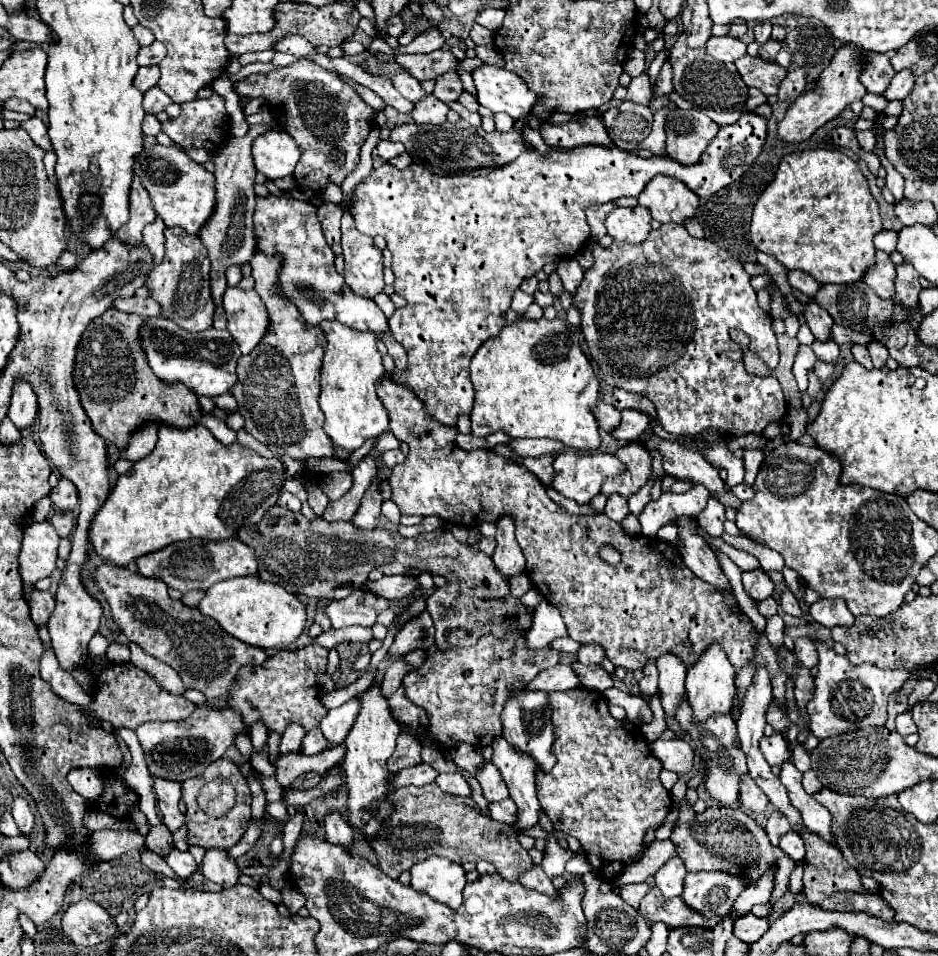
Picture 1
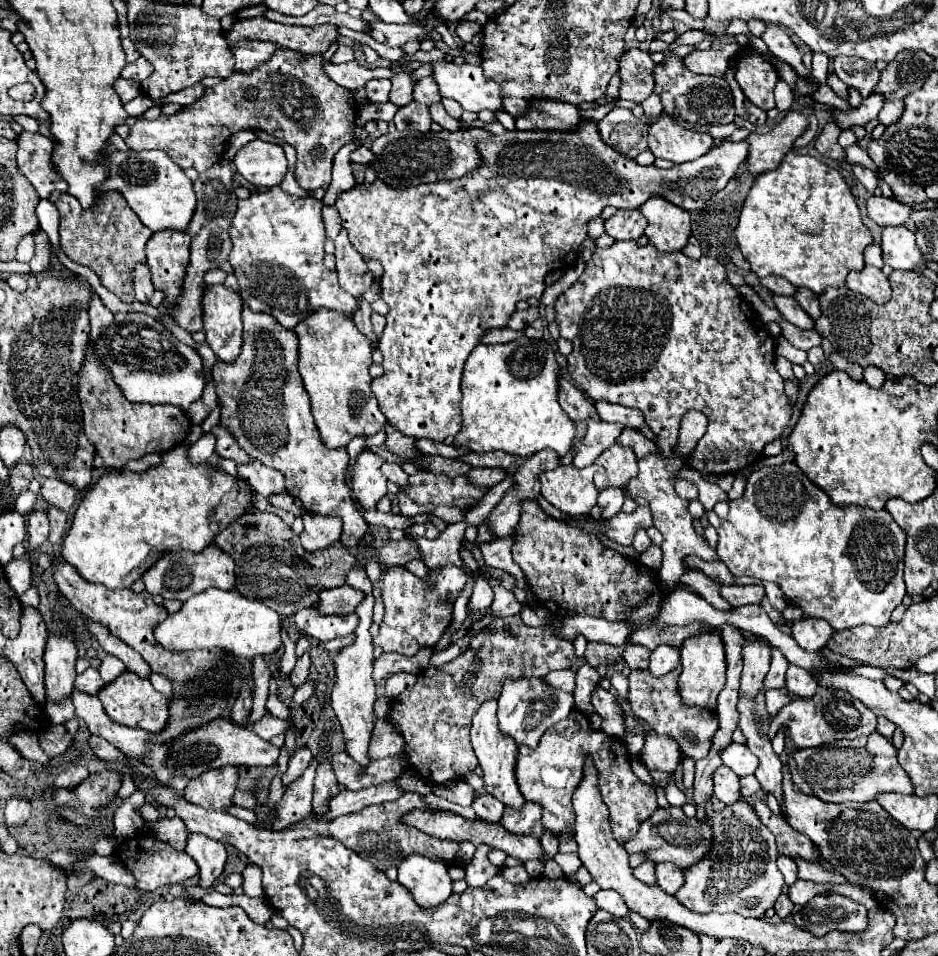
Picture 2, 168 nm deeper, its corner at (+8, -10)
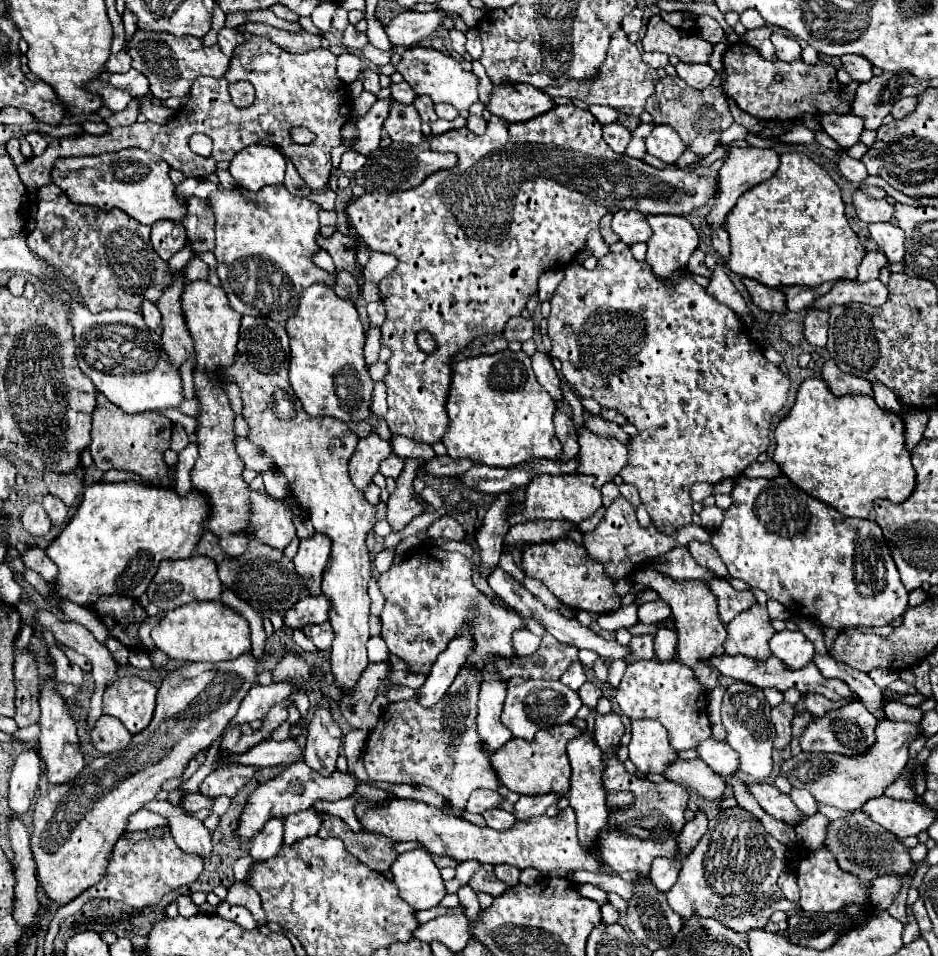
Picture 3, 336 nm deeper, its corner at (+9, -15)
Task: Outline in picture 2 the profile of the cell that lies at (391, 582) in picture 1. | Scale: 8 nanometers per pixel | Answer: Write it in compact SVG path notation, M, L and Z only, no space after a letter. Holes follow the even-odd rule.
M336 587L320 593L320 611L332 615L348 615L354 613L358 603L362 603L362 591L354 591L354 587Z

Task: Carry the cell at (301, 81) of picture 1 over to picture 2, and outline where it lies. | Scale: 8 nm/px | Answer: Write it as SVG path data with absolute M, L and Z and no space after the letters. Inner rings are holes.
M280 49L260 69L254 69L250 73L232 73L230 77L226 77L216 87L210 87L202 99L198 99L196 103L192 103L188 107L182 107L174 115L160 115L154 121L140 117L136 121L136 125L132 127L132 133L126 139L126 145L134 151L162 149L178 167L182 167L182 169L192 167L198 173L202 173L202 171L210 169L212 163L220 161L220 155L224 152L226 141L232 137L234 131L262 129L262 131L278 137L280 141L284 141L296 149L298 161L294 165L294 177L304 191L316 191L316 189L324 189L330 185L334 155L338 153L338 149L342 145L352 141L352 131L356 127L354 121L356 121L356 101L348 89L336 85L324 73L322 57L304 57L304 55L298 55L296 51ZM250 87L258 89L258 95L252 101L246 99L246 91Z

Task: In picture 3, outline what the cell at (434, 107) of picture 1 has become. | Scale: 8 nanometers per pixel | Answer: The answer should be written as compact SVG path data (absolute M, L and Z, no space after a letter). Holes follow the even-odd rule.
M393 100L393 110L389 110L389 116L385 118L383 128L395 142L417 146L423 140L421 118L417 114L417 108L413 108L413 104L401 104Z

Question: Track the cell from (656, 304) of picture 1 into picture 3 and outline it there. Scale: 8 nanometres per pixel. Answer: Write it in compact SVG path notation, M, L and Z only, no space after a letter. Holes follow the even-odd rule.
M623 250L619 254L609 252L607 256L603 256L599 260L595 270L587 270L583 264L571 262L565 268L565 276L559 282L559 286L551 298L551 314L547 318L547 336L551 338L551 344L553 344L551 356L561 360L563 378L579 392L581 398L595 398L603 408L619 410L627 418L627 422L631 422L637 428L639 434L633 436L627 444L627 448L629 448L627 466L619 472L619 476L623 478L623 482L633 484L639 490L641 502L645 504L653 524L657 524L667 534L675 532L679 526L685 526L691 522L693 500L689 496L689 490L691 490L689 486L693 486L695 482L721 482L725 478L739 478L743 474L743 470L749 464L753 464L761 452L767 450L771 422L773 422L775 414L785 406L787 392L789 392L789 378L775 364L765 360L761 346L753 342L753 338L749 336L741 318L731 308L717 302L713 296L709 296L705 292L703 286L699 286L691 278L683 276L683 272L677 272L673 278L677 280L677 284L673 284L673 286L659 284L655 280L653 270L649 270L649 264L637 262L633 258L631 250Z

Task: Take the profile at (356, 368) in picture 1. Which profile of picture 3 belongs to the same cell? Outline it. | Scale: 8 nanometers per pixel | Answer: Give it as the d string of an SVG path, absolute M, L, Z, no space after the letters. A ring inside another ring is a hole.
M313 284L301 292L297 312L285 322L291 344L289 384L311 416L333 416L361 422L369 418L373 380L363 358L365 330L351 300L339 298L327 284Z

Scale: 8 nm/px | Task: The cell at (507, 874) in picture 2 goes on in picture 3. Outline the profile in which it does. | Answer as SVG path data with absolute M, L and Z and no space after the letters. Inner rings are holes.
M497 864L495 866L495 876L501 882L509 884L509 886L517 886L519 884L519 874L521 874L521 870L519 868L513 868L509 864Z

